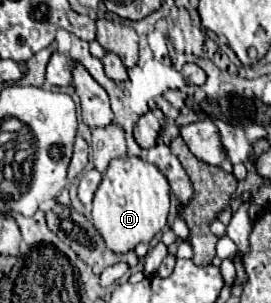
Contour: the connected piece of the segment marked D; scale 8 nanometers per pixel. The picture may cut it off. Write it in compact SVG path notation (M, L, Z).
M141 157L113 159L93 199L93 223L113 253L129 253L139 243L149 243L167 225L169 183L153 163Z

